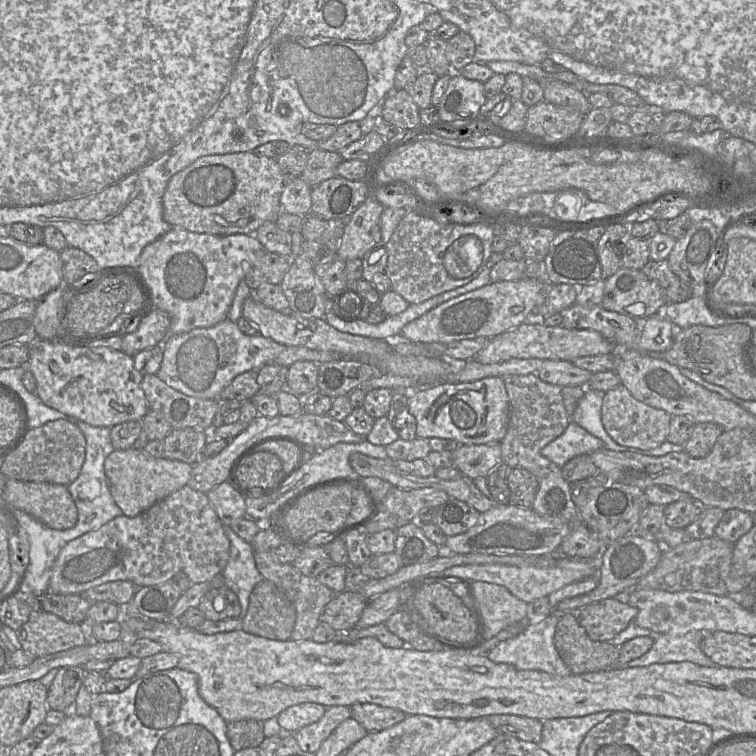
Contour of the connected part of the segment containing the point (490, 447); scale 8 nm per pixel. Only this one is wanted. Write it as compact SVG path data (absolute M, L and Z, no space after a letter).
M500 443L459 445L453 453L454 467L471 480L487 477L501 462Z

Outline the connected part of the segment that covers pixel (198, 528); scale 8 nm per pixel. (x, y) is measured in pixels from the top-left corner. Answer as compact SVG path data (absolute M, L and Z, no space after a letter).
M185 485L135 517L118 516L98 530L68 542L54 562L47 593L80 595L92 587L112 581L130 581L136 587L146 587L166 583L178 573L186 574L193 584L198 584L221 574L229 555L230 541L207 493Z

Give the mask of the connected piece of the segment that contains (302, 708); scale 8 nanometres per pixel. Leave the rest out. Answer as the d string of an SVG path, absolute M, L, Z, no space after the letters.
M307 702L283 710L276 718L282 733L294 734L302 727L320 720L326 709L321 704Z

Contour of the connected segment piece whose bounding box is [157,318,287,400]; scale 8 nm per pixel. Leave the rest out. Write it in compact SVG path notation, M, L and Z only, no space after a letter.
M226 318L212 327L195 328L189 332L172 336L163 346L163 360L157 376L168 386L185 395L218 400L221 391L236 376L250 370L259 370L266 364L274 363L286 347L261 334L248 336L239 329L237 323Z

